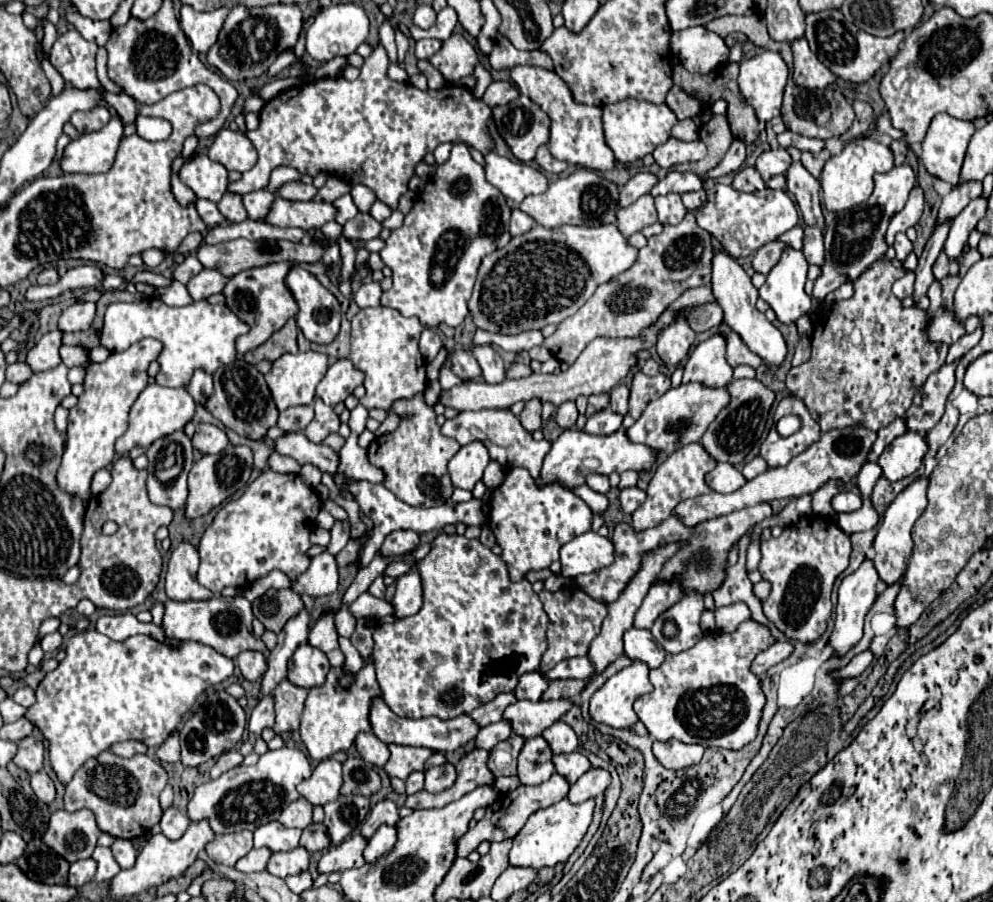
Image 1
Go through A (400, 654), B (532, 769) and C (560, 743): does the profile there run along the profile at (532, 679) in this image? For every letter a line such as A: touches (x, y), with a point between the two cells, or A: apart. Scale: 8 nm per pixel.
A: touches (522, 675)
B: apart
C: apart

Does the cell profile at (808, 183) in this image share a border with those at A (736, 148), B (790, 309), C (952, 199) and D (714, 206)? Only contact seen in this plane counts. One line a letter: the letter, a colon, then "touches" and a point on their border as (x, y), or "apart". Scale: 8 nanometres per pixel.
A: apart
B: touches (804, 256)
C: apart
D: touches (793, 201)

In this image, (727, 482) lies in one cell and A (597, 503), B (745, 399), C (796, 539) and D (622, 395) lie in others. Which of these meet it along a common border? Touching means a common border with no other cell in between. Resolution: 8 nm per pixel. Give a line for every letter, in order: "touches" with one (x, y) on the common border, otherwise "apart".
A: apart
B: touches (727, 462)
C: apart
D: apart

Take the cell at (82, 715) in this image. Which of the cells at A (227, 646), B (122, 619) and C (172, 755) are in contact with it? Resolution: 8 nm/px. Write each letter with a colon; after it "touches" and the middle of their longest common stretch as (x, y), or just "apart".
A: touches (209, 645)
B: touches (128, 637)
C: touches (164, 740)

